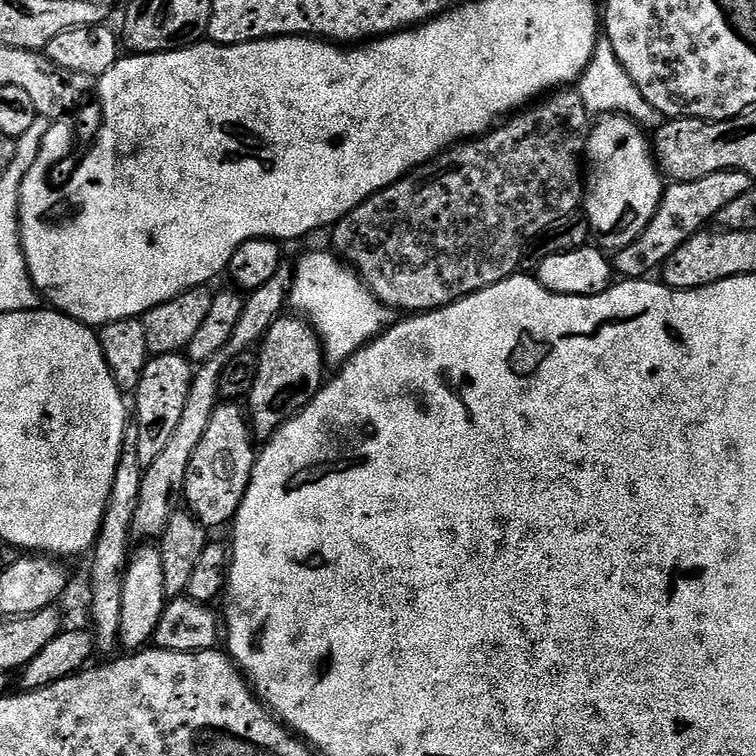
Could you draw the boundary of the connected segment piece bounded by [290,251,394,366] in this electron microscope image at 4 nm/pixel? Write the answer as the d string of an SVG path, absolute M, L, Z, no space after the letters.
M308 252L294 264L290 304L312 325L320 339L325 361L329 365L339 366L359 348L381 335L393 323L394 312L380 303L369 288L364 287L360 277L345 261L328 252Z

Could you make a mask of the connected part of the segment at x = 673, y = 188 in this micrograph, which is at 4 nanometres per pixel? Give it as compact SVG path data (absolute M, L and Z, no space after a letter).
M715 172L694 182L669 183L654 218L650 218L650 226L646 226L640 237L615 253L615 275L625 280L651 277L652 271L663 266L674 250L681 248L696 233L705 231L729 202L734 202L734 198L746 194L752 187L754 181L744 172Z

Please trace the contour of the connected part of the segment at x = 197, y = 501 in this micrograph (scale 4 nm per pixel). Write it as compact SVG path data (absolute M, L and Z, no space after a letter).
M236 402L217 403L206 425L206 434L202 434L202 442L198 442L198 450L194 450L194 458L188 463L182 493L182 500L188 503L187 511L205 528L215 530L223 524L231 525L236 516L258 455L257 449L252 449L252 440L254 433L245 409Z

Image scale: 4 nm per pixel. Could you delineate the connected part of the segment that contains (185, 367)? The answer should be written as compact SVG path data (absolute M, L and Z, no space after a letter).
M171 352L161 356L152 356L142 378L138 382L134 399L134 426L138 430L138 462L147 466L162 454L168 439L174 435L174 429L182 419L182 409L186 406L186 394L190 394L190 382L194 365L187 355Z

